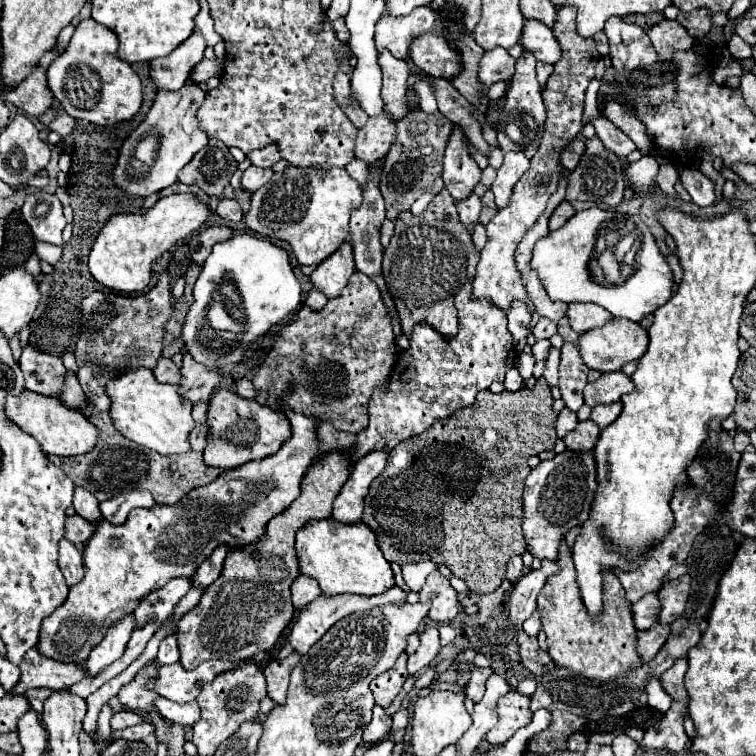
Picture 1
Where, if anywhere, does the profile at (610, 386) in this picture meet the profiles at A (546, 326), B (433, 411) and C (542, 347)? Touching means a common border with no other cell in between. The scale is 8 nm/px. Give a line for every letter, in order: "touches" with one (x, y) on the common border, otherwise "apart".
A: apart
B: apart
C: apart

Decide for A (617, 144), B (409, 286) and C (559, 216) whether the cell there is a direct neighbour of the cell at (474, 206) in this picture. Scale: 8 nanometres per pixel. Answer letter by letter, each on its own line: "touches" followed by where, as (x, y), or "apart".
A: apart
B: touches (465, 227)
C: apart

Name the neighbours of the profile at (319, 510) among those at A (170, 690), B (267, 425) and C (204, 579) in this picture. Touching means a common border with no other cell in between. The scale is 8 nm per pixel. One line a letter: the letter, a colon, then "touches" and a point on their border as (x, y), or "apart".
A: touches (205, 661)
B: apart
C: touches (221, 569)

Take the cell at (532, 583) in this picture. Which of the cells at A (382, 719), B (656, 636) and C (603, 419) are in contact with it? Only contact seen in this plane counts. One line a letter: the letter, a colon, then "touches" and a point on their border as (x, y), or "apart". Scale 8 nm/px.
A: apart
B: apart
C: apart

